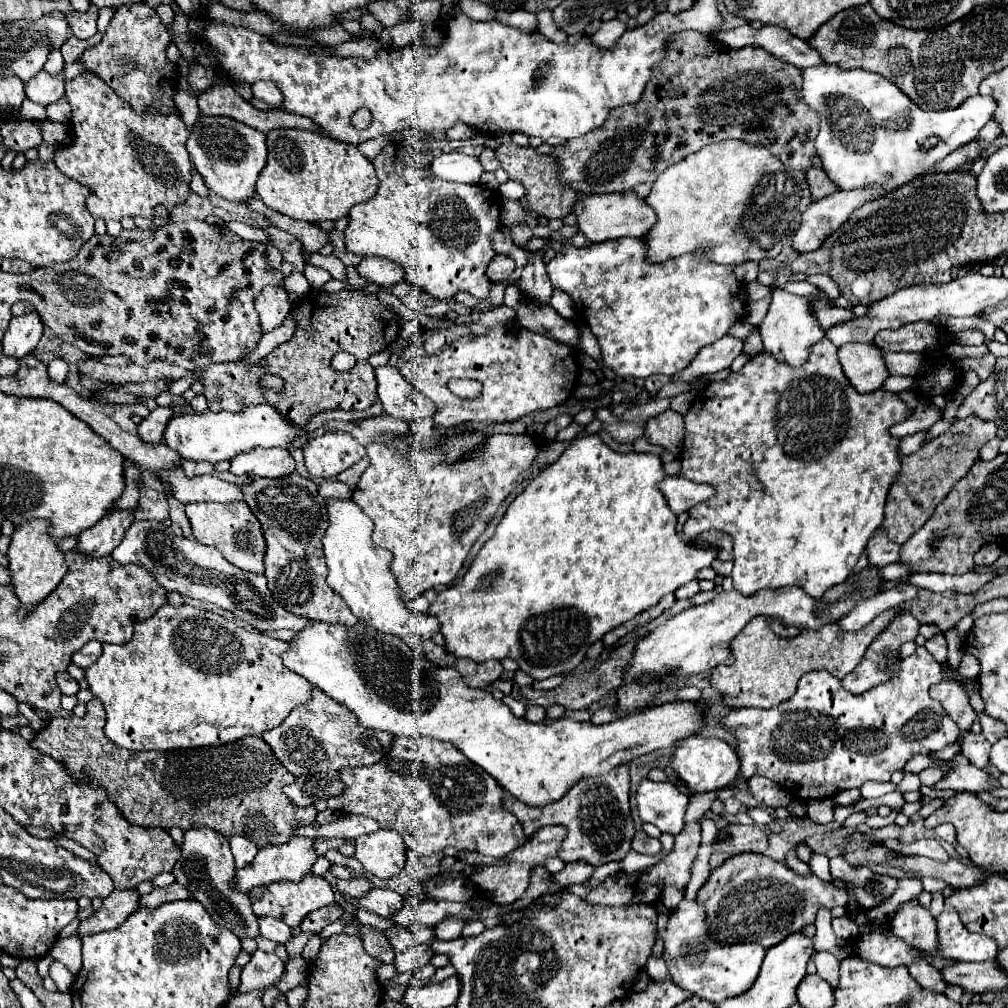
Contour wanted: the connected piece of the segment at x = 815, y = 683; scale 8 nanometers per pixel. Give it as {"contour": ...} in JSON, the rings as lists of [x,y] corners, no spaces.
{"contour":[[[918,647],[910,657],[902,659],[900,675],[874,687],[866,693],[852,695],[840,687],[840,681],[828,671],[814,671],[800,679],[798,691],[792,699],[772,709],[738,709],[724,721],[738,737],[742,775],[750,779],[762,775],[780,787],[786,787],[796,799],[822,799],[832,797],[844,789],[862,787],[866,781],[886,783],[894,771],[902,771],[914,755],[930,755],[946,749],[960,739],[960,729],[948,717],[944,707],[928,695],[930,683],[942,679],[942,667],[926,651]]]}

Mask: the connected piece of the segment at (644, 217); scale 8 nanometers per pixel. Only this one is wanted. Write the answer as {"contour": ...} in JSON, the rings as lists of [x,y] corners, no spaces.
{"contour":[[[634,191],[582,197],[576,203],[574,213],[578,217],[578,229],[594,243],[608,239],[622,239],[622,237],[644,237],[656,223],[654,209],[644,199],[634,195]]]}

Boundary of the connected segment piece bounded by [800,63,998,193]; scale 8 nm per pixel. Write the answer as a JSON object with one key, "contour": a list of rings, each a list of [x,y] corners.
{"contour":[[[820,63],[800,69],[802,87],[800,99],[818,113],[820,133],[816,139],[816,151],[822,159],[822,167],[838,189],[856,189],[868,183],[886,183],[884,193],[898,189],[912,181],[924,169],[930,169],[942,157],[958,149],[960,145],[976,139],[980,129],[994,117],[996,99],[974,95],[952,111],[924,111],[908,95],[904,95],[892,81],[864,69],[840,69],[832,63]]]}

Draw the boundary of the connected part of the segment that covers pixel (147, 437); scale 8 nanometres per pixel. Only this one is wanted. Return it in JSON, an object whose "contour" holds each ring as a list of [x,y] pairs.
{"contour":[[[156,407],[140,425],[138,433],[148,443],[160,443],[164,439],[164,431],[168,427],[168,421],[172,419],[174,411],[170,407]]]}

